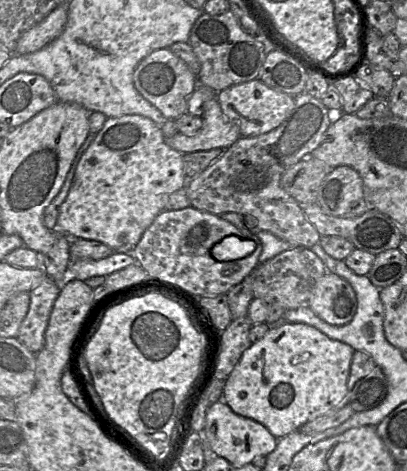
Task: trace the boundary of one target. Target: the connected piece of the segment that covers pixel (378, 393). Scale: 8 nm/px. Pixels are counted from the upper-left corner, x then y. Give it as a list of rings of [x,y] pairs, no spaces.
[[[355,351],[348,381],[347,405],[354,412],[371,410],[382,403],[388,382],[382,368],[371,355]]]

